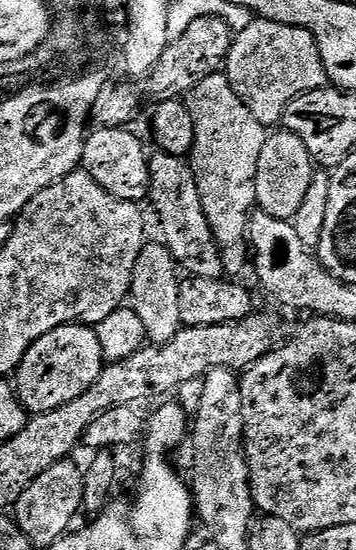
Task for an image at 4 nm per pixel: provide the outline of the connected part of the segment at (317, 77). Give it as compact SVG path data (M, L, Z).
M252 18L252 21L240 33L236 32L231 37L226 66L228 66L226 75L230 86L238 94L238 98L242 98L242 102L250 110L250 114L254 114L254 118L258 118L258 122L265 126L271 125L276 107L278 107L278 112L281 105L293 94L300 94L305 90L320 90L326 84L324 68L320 65L320 55L312 35L305 28L295 28L289 24L263 18Z

